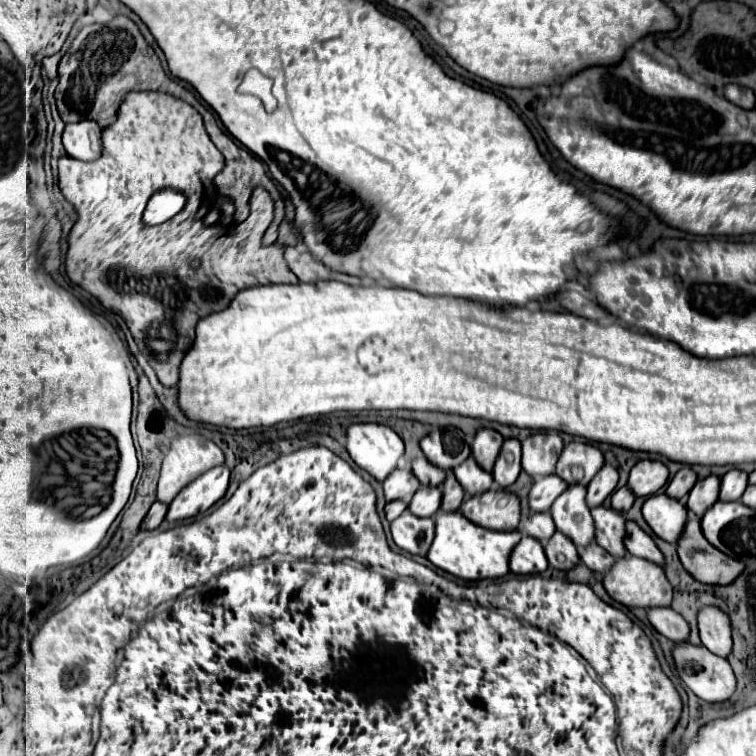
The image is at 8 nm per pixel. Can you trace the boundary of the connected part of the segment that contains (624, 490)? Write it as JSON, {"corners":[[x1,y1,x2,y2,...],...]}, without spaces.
{"corners":[[621,487,621,489,617,489,613,495,611,495,611,507,615,509,615,511,629,511,631,509,631,505,633,505,633,501,635,501,635,495,631,493,631,489,629,487]]}

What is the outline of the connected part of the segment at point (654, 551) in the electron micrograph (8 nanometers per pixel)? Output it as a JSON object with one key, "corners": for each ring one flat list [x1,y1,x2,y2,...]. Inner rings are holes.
{"corners":[[633,521,627,523,627,537,625,537,625,547,631,555,641,557,645,561,651,561,659,567,665,567,665,557,659,551,659,547,653,543,653,539]]}

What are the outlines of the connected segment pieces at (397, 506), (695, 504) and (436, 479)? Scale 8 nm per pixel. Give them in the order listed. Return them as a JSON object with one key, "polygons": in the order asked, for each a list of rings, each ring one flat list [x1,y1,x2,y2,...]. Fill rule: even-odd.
{"polygons":[[[391,501,385,505,385,515,387,515,387,521,395,521,403,511,407,509,407,503,405,501]],[[711,475,707,479,699,479,695,487,689,491,689,501,687,507,693,511,697,517,701,517,719,497,719,477]],[[425,457,413,461,413,473,421,481,421,485,425,485,425,487,439,487,447,475,443,469,431,465]]]}

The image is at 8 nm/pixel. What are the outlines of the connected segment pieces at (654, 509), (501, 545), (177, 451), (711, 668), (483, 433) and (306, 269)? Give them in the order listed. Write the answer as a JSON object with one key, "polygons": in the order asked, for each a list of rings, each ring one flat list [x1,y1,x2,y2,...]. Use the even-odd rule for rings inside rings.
{"polygons":[[[657,493,645,501,643,517,657,537,675,545,687,523,687,507,677,499]],[[439,513,435,525,435,541,427,555,435,567,467,581,497,579,509,573,509,555,521,539,519,531,491,531,471,523,461,513]],[[181,435,181,437,177,437,171,443,171,449,161,463,161,479,159,479,159,489,157,489,157,501,169,505,177,497,179,489,187,487,201,473,205,473,205,471,209,471,217,465,223,465,223,461,225,461,223,451,213,441,209,441,201,435]],[[681,643,673,651,681,681,703,701,723,703,735,691,735,675,729,661,707,653,707,649]],[[479,429,473,441,473,447,471,447,473,457,479,463,479,467,483,467,485,471,493,471,493,465,497,461,503,441,505,441,503,435,497,433,495,429]],[[283,245,283,257,285,257,287,265,291,267,291,271,299,277,299,281,305,281,305,283,319,281,319,279,335,279,335,281,343,281,349,285,361,285,363,283,359,277,349,277,349,275,337,273,337,271,325,267,321,261,315,261,309,255,309,251,299,249,299,247]]]}

